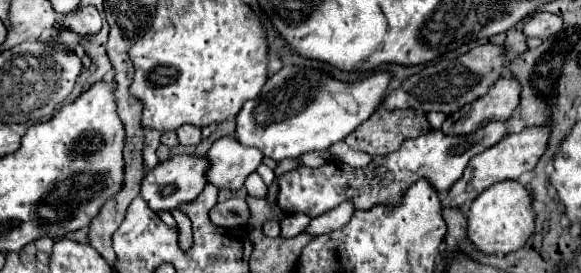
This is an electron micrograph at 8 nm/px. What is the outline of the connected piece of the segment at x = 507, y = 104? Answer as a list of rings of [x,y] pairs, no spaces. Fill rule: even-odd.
[[[500,77],[484,97],[468,103],[466,107],[462,107],[462,111],[450,115],[444,121],[442,131],[446,135],[464,135],[474,133],[488,121],[506,121],[518,107],[520,91],[522,85],[516,77]],[[448,121],[452,123],[448,125]]]

